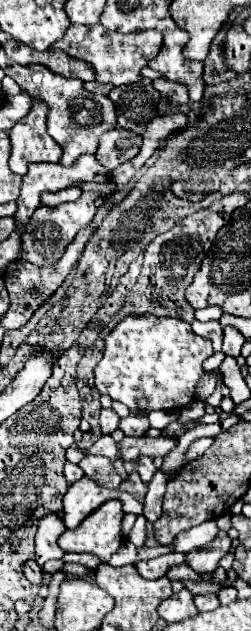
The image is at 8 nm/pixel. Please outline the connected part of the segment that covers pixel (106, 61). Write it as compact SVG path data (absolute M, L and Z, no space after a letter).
M70 24L68 32L62 40L52 44L52 48L60 48L66 54L92 64L98 82L110 82L114 86L130 84L140 80L140 70L148 64L150 58L158 54L162 46L162 32L158 30L142 30L132 34L108 32L102 24Z

